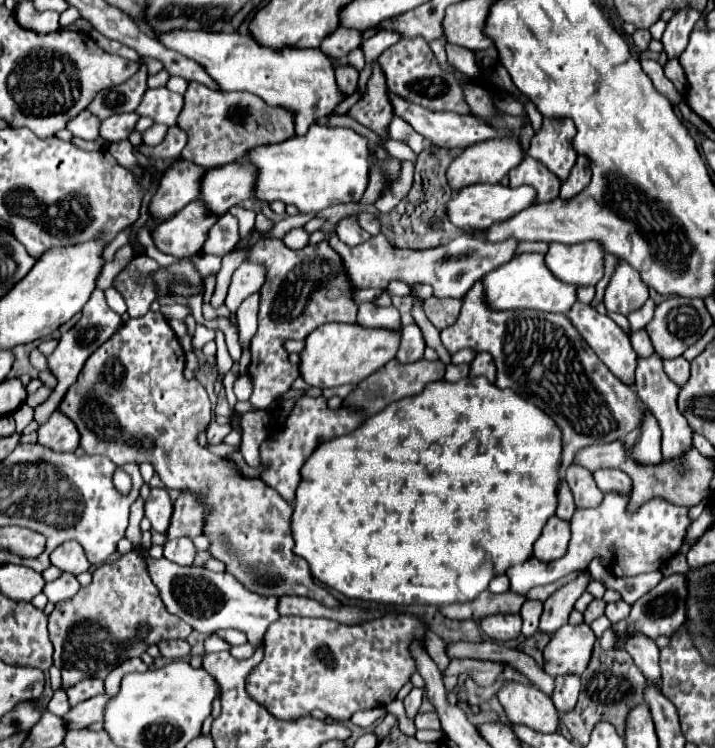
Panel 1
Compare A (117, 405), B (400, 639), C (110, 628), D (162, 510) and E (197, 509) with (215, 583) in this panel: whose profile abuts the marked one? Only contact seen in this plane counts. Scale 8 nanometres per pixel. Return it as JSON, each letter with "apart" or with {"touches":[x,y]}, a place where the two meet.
{"A":{"touches":[247,587]},"B":{"touches":[268,627]},"C":{"touches":[161,598]},"D":"apart","E":"apart"}

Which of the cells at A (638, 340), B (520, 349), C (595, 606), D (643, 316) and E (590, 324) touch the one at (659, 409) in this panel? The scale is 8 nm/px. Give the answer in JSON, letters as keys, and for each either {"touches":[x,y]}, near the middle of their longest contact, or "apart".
{"A":{"touches":[647,356]},"B":{"touches":[640,398]},"C":"apart","D":"apart","E":{"touches":[635,371]}}

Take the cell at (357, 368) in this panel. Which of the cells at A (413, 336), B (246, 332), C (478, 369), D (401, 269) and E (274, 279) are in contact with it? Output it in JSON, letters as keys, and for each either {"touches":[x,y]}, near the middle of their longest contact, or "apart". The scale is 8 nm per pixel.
{"A":{"touches":[400,343]},"B":"apart","C":"apart","D":"apart","E":{"touches":[329,322]}}

